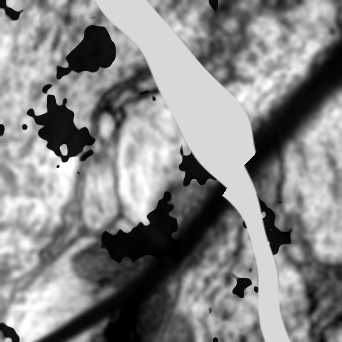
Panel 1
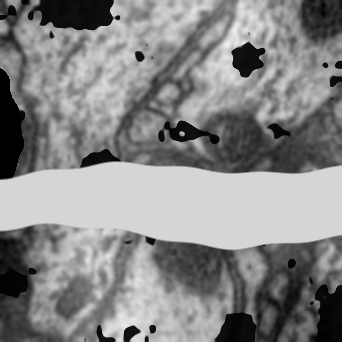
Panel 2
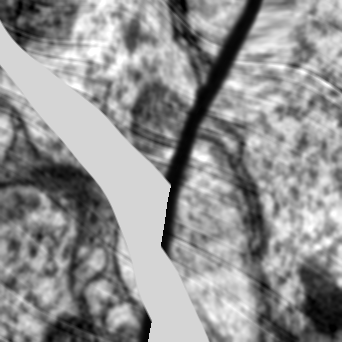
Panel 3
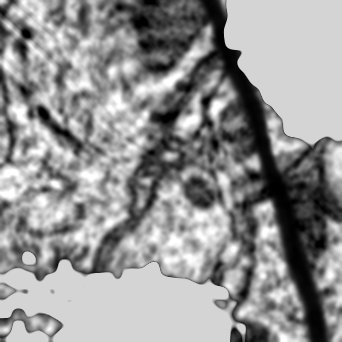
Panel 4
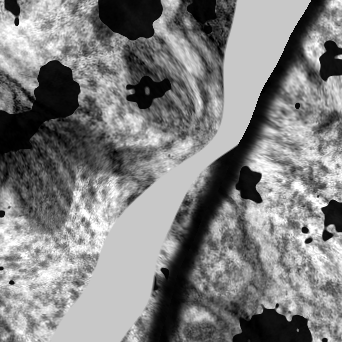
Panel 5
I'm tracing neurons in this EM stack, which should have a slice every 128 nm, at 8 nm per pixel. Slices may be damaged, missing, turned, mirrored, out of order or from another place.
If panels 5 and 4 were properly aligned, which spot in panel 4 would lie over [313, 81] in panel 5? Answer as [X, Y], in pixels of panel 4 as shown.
[62, 87]

